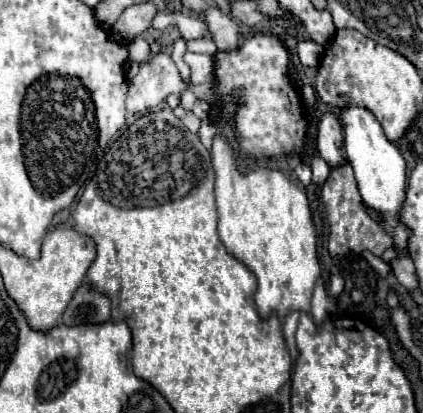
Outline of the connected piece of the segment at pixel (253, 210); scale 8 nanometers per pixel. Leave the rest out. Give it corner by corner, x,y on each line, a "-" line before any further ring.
215,134
211,156
217,176
217,234
227,252
257,276
259,288
255,292
255,304
259,314
267,318
271,312
277,312
283,320
289,310
311,310
313,286
323,272
323,264
317,260
317,232
303,186
293,176
275,168
241,172
233,146
223,134

